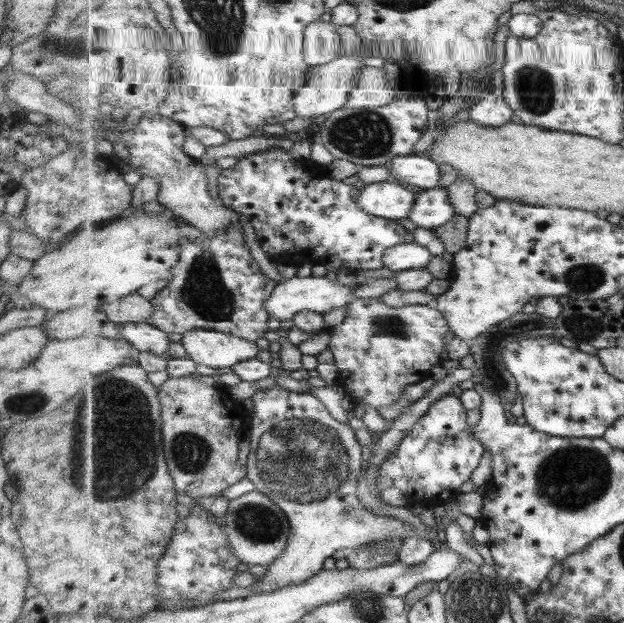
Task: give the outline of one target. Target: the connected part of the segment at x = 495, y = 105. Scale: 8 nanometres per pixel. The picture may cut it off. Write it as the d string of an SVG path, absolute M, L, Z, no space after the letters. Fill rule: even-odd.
M488 90L480 99L480 103L469 112L470 117L480 125L500 127L510 122L515 115L503 95L496 95Z

